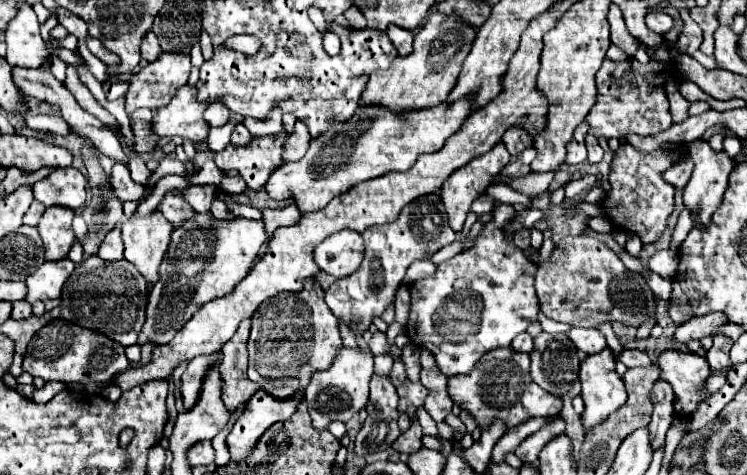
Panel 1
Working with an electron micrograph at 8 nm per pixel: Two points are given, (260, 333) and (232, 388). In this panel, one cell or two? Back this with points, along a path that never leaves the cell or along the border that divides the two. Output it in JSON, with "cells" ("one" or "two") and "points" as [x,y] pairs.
{"cells":"two","points":[[252,318],[252,327],[250,330],[250,337],[247,343],[248,378],[252,382],[258,383],[261,386],[261,390]]}

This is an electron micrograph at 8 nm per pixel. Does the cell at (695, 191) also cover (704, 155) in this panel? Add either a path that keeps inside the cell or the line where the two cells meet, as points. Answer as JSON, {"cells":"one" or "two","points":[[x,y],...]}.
{"cells":"one","points":[[709,173]]}

